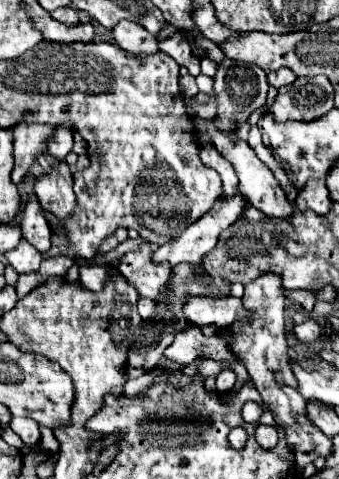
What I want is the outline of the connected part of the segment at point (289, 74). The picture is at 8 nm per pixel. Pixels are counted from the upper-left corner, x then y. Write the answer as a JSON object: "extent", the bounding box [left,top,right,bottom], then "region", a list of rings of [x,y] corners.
{"extent":[267,69,297,89],"region":[[[281,69],[281,71],[275,71],[275,73],[269,73],[269,75],[267,75],[269,85],[275,87],[275,89],[287,87],[287,85],[291,85],[295,79],[297,79],[297,77],[295,77],[293,71],[289,71],[289,69]]]}

